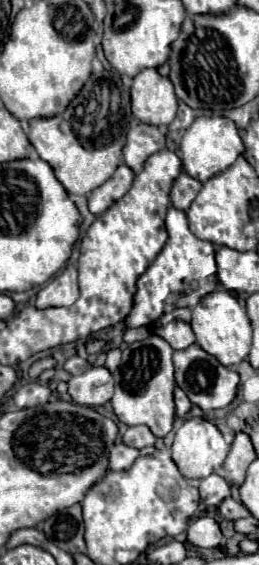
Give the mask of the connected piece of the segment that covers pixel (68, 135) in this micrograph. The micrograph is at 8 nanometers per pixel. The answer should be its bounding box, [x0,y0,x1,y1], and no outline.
[28,71,132,195]

